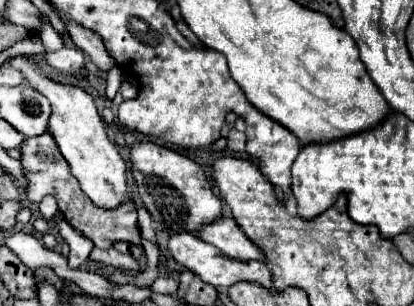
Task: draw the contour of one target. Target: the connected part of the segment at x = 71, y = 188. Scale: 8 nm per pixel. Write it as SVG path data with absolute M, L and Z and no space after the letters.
M41 134L35 138L27 138L21 146L21 164L25 170L25 176L29 180L27 184L27 198L31 202L39 202L45 194L51 194L57 198L59 210L65 216L65 220L79 232L83 232L97 248L111 248L115 242L123 240L123 242L131 242L131 244L139 244L141 240L141 230L139 230L139 222L137 222L137 208L135 204L129 202L121 202L115 210L103 210L99 206L95 206L87 194L83 194L79 180L73 178L73 174L69 172L69 166L65 162L65 158L59 154L59 148L53 140L53 136Z

